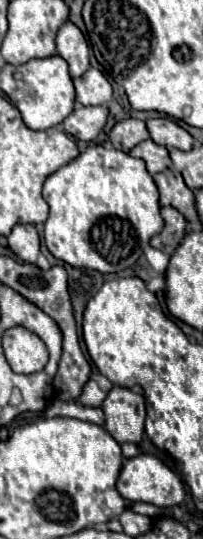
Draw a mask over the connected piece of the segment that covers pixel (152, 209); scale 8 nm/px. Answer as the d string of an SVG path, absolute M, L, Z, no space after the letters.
M89 145L77 159L49 175L43 183L43 199L49 205L49 219L45 221L45 245L53 257L79 269L93 269L101 273L117 273L131 267L149 245L149 239L163 229L159 215L159 193L141 159L129 153L107 149L103 145Z

